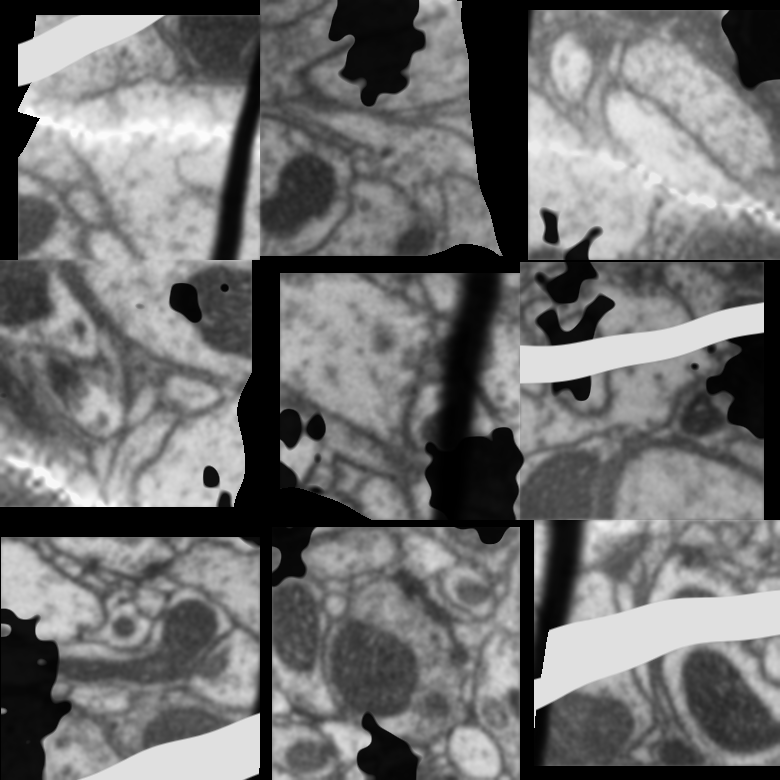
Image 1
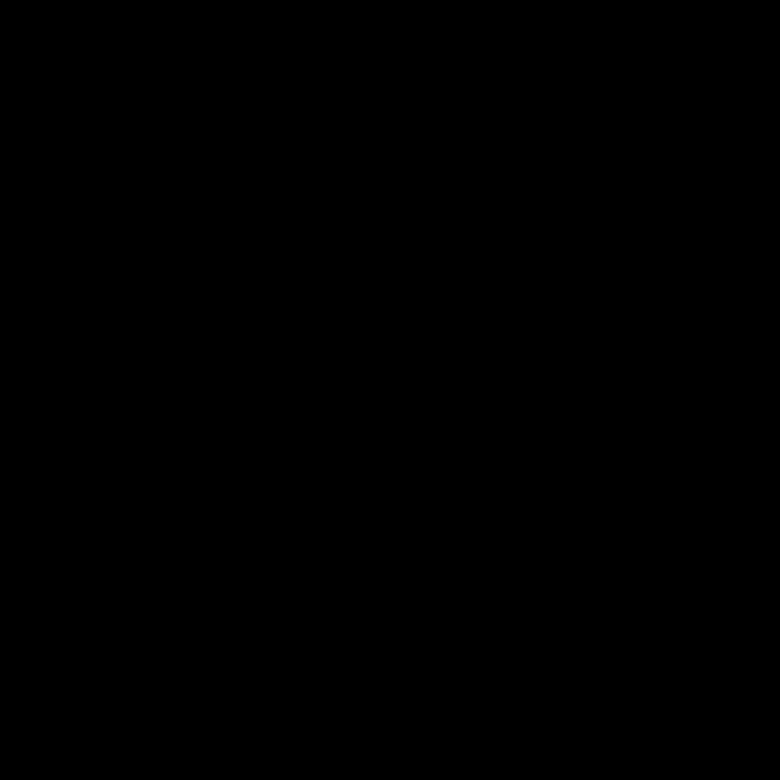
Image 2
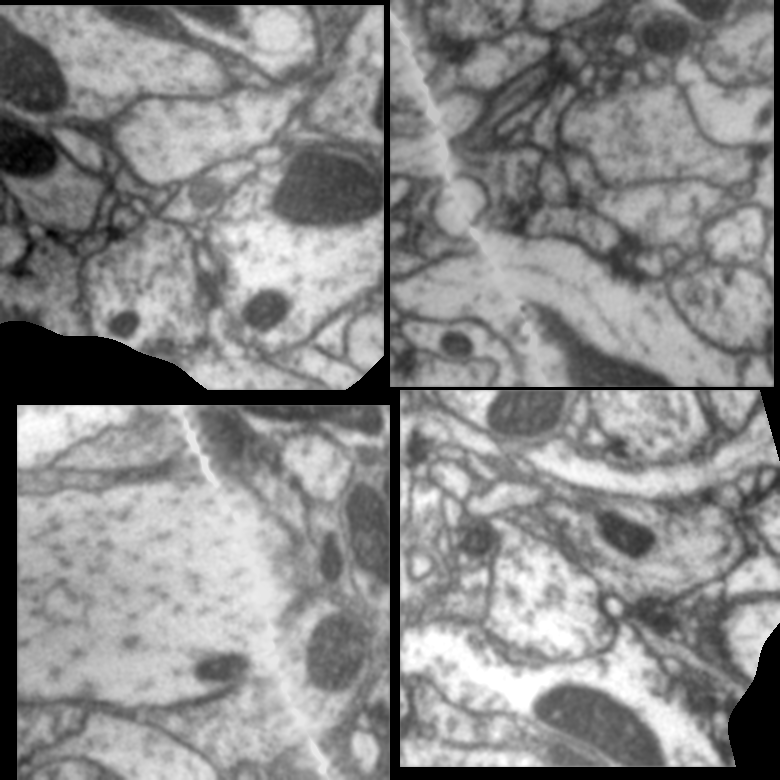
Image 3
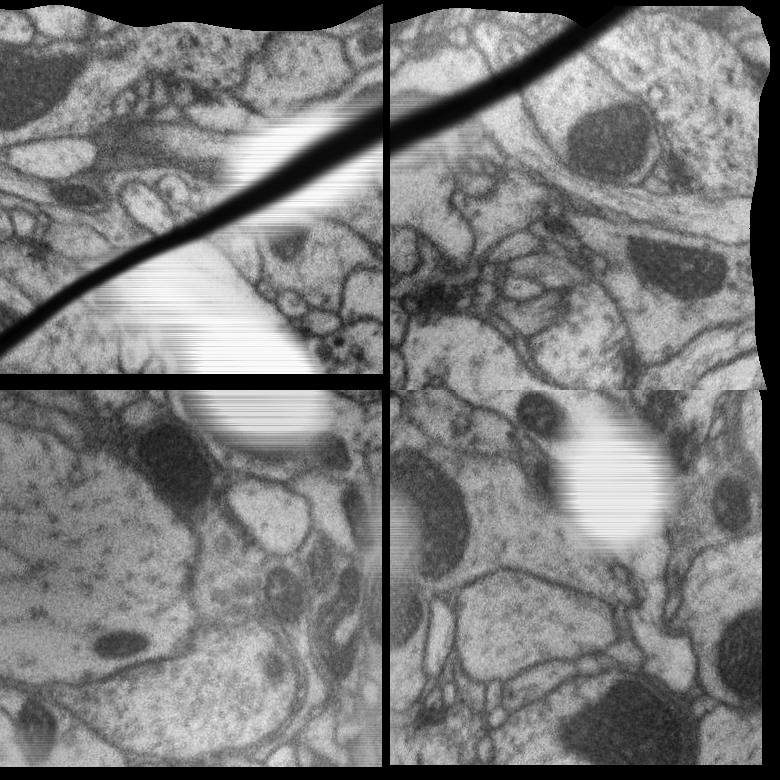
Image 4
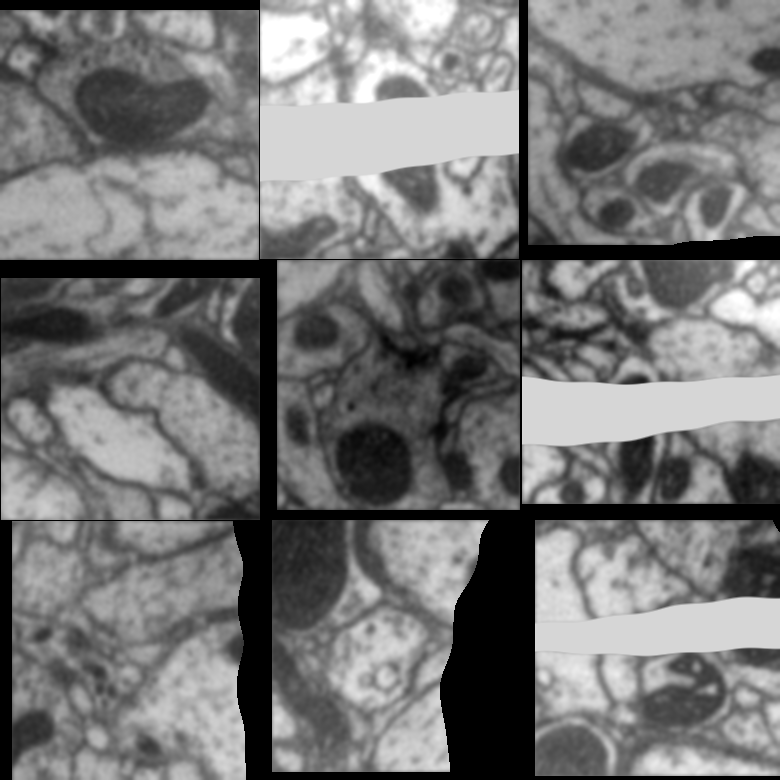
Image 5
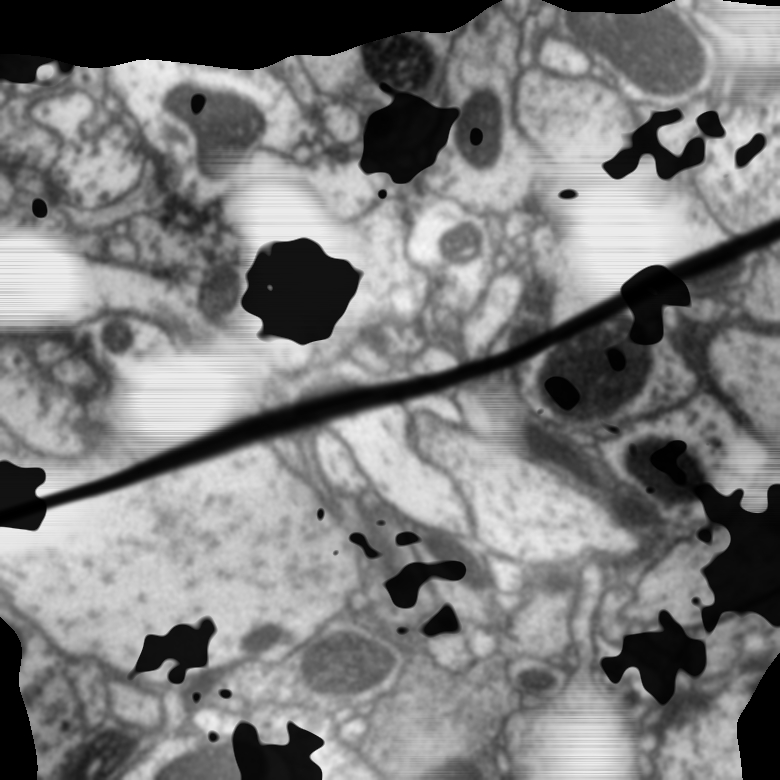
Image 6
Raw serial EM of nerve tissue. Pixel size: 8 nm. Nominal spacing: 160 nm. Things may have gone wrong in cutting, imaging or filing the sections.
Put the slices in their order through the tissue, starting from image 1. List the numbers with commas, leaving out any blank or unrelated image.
1, 5, 6, 3, 4

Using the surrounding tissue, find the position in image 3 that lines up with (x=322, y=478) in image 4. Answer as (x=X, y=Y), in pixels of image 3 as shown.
(x=356, y=435)

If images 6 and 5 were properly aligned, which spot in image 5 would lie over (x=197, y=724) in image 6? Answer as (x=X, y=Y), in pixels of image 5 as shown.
(x=676, y=136)

